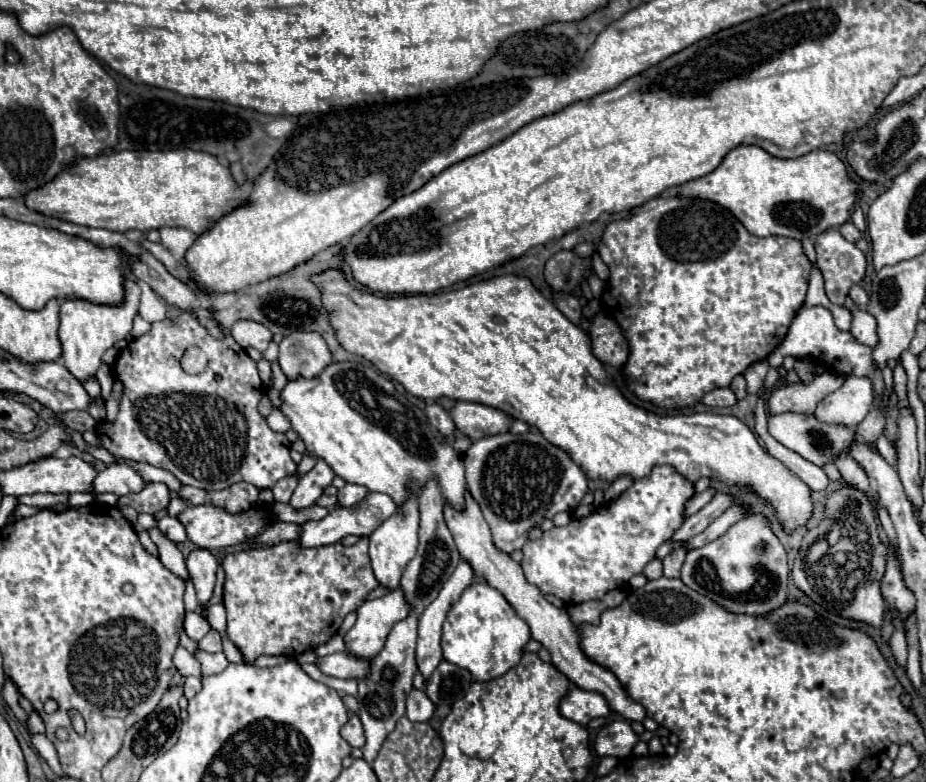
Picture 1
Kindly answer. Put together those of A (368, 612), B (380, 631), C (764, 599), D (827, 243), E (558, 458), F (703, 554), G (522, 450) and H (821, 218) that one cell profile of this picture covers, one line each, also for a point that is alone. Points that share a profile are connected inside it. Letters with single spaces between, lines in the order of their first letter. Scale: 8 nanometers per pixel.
A B
C F
D
E G
H

